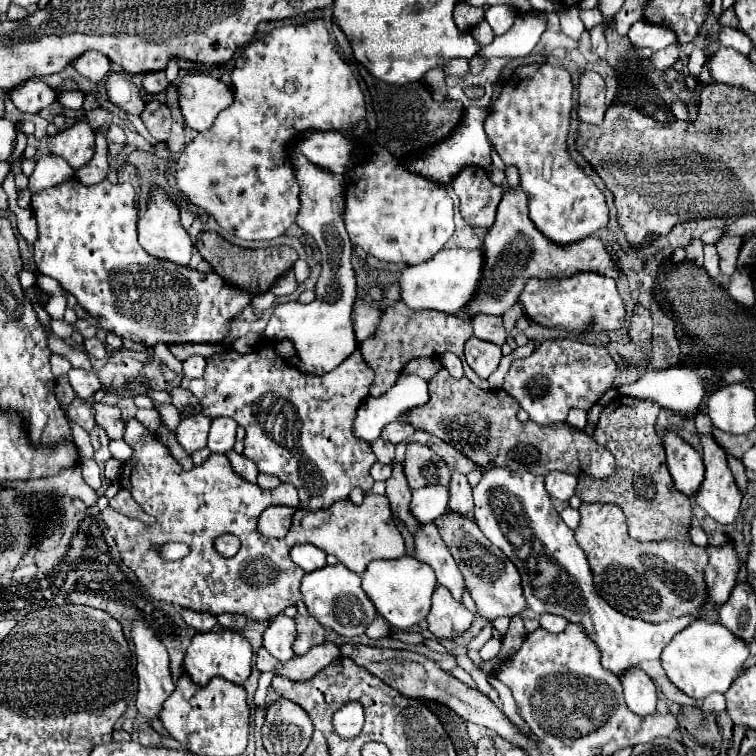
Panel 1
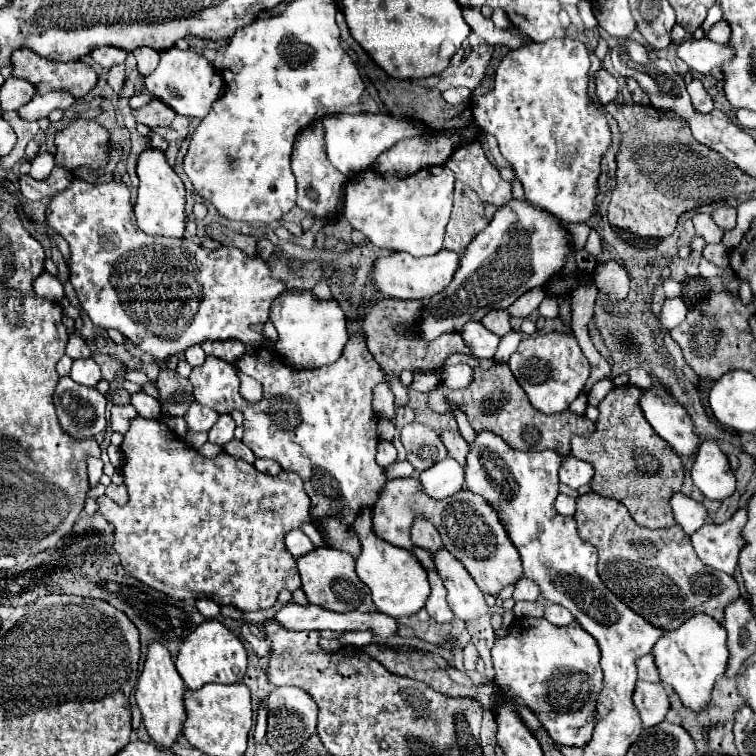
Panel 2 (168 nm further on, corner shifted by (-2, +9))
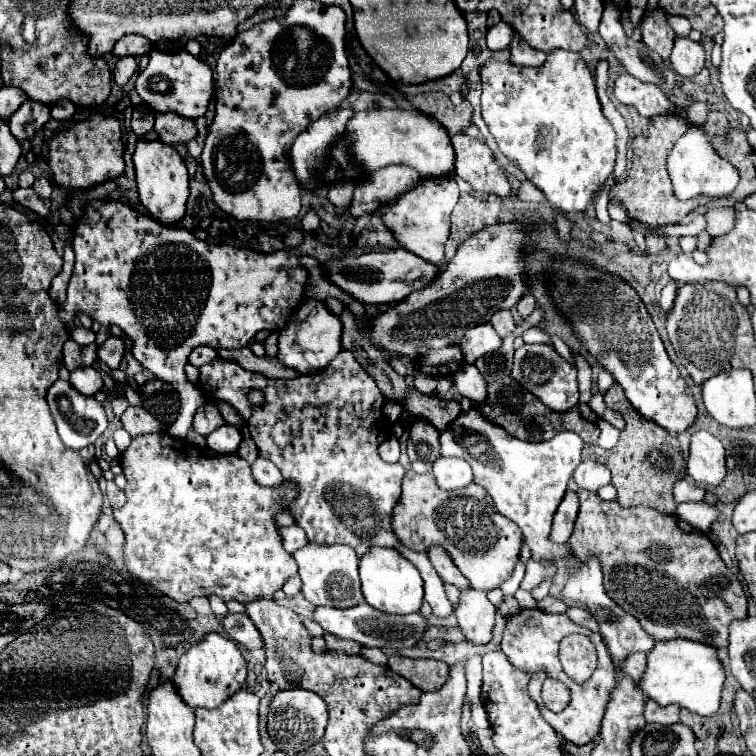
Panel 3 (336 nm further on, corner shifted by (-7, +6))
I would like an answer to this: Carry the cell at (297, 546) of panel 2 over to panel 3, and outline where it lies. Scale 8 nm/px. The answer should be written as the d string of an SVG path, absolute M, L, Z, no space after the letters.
M299 525L293 527L281 527L281 537L283 537L283 549L287 549L287 553L295 553L297 549L301 549L303 545L307 545L307 535L303 533L303 529L299 529Z

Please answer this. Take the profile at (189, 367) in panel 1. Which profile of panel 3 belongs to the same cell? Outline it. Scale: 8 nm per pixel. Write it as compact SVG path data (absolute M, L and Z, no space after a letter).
M197 347L197 349L189 355L189 361L191 361L191 365L201 367L201 365L205 365L205 363L211 363L215 357L217 357L217 351L215 351L213 347Z

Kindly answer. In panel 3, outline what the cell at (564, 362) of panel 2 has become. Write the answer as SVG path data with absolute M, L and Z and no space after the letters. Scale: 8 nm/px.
M541 343L541 345L523 345L515 349L515 363L511 375L551 411L563 413L579 403L577 367L567 359L563 359L551 345Z

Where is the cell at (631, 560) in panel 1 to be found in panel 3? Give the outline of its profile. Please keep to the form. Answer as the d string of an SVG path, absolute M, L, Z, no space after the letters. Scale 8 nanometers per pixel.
M579 489L577 495L581 507L569 543L579 559L585 559L589 555L601 557L607 595L617 601L627 613L637 617L643 629L657 641L685 637L715 645L723 651L727 647L729 623L733 619L747 617L747 595L737 575L729 571L729 567L719 557L711 539L705 533L689 527L689 523L681 521L679 517L667 517L663 513L655 513L655 509L621 507L617 501L601 501L597 493L583 489Z

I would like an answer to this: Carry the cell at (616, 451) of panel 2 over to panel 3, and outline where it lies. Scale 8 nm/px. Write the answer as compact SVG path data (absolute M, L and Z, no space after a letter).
M619 385L611 387L605 393L605 403L611 409L623 411L627 415L627 427L621 433L619 443L611 451L603 449L583 449L583 459L595 459L603 463L611 471L611 483L617 489L617 503L621 507L637 507L645 505L665 515L675 515L677 503L673 499L673 481L683 475L685 459L679 447L679 441L671 437L667 431L659 429L659 425L643 419L627 401L625 391Z

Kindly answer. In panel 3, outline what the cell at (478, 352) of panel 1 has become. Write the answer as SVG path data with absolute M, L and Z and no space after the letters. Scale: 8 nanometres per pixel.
M483 323L483 325L469 329L463 337L463 343L461 343L463 357L467 363L473 363L475 359L493 353L499 347L501 347L501 337L497 337L491 323Z

